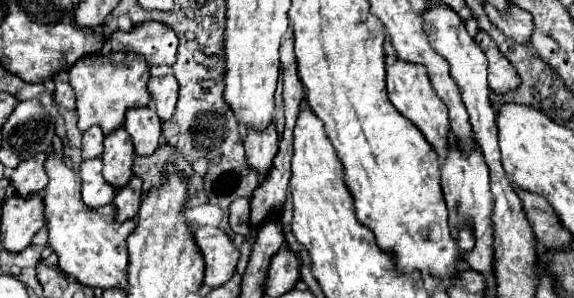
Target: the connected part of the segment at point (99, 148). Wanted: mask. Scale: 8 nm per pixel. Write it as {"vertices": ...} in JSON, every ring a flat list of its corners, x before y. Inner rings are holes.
{"vertices":[[95,125,83,133,83,159,93,159,103,153,103,131]]}

